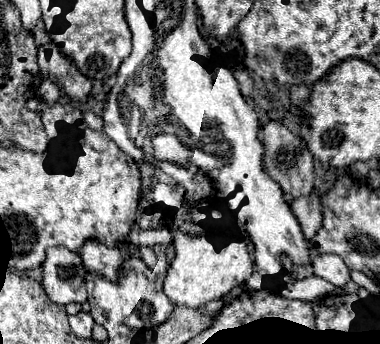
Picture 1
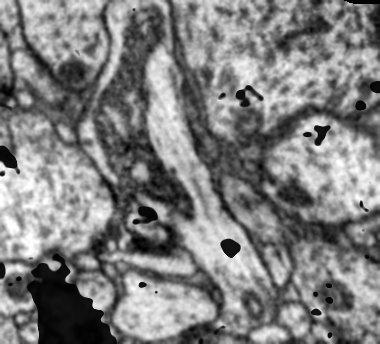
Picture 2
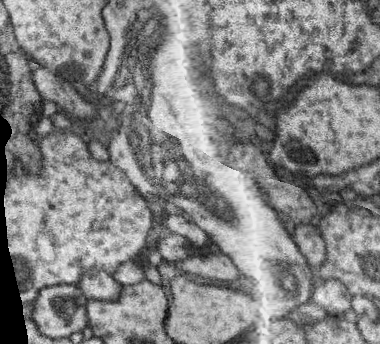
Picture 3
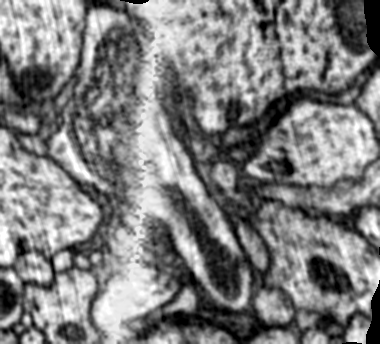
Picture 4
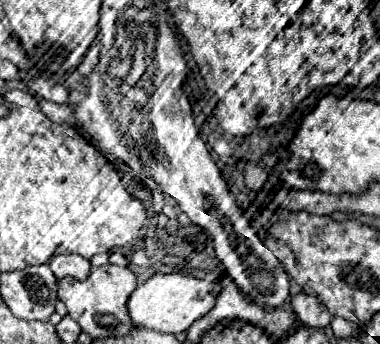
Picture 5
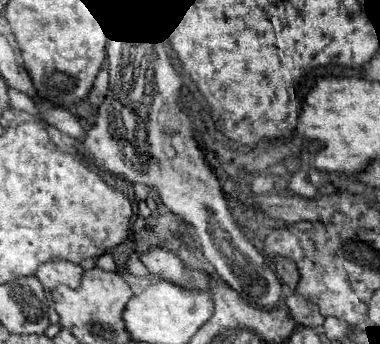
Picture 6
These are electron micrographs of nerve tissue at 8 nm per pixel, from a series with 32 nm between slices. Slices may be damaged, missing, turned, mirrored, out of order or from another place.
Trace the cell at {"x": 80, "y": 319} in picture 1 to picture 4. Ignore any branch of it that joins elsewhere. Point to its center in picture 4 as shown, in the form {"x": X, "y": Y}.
{"x": 32, "y": 340}

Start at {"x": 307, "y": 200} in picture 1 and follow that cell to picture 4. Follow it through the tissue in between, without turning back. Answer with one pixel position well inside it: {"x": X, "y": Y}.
{"x": 256, "y": 250}

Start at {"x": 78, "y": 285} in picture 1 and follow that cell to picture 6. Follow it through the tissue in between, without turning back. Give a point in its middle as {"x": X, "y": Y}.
{"x": 22, "y": 307}

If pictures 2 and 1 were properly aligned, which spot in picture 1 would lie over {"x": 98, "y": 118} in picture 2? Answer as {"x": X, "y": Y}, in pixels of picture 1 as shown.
{"x": 119, "y": 101}

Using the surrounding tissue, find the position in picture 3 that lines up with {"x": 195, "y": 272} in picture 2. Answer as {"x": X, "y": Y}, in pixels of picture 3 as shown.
{"x": 239, "y": 276}

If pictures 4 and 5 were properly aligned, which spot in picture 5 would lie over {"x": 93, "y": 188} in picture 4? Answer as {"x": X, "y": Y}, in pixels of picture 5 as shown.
{"x": 137, "y": 185}

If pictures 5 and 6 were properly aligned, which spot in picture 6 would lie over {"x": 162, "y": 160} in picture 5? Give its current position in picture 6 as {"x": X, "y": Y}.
{"x": 159, "y": 171}

